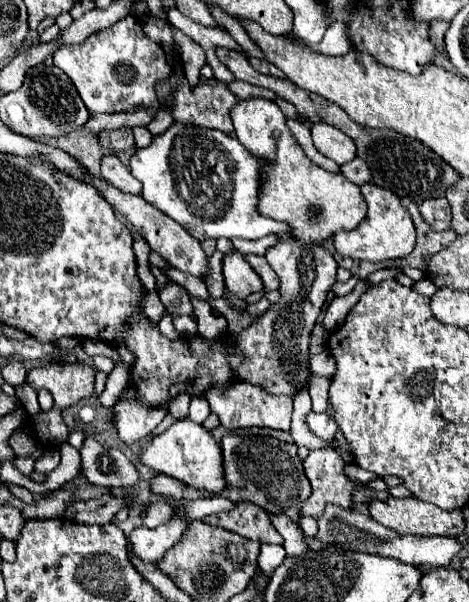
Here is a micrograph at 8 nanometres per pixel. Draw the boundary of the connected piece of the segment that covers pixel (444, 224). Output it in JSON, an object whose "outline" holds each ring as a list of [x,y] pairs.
{"outline":[[[436,198],[436,200],[424,200],[420,206],[420,214],[426,220],[426,224],[436,230],[444,232],[450,228],[450,204],[446,198]]]}

